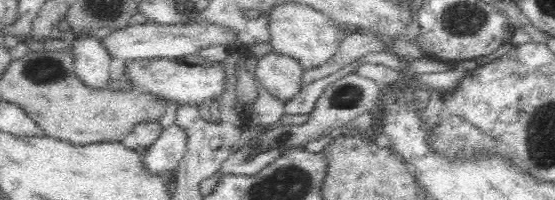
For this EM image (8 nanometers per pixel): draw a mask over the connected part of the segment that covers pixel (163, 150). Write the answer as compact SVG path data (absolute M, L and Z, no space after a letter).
M177 123L167 127L165 133L157 139L155 145L147 149L143 157L151 171L173 173L187 151L187 131L181 129Z

